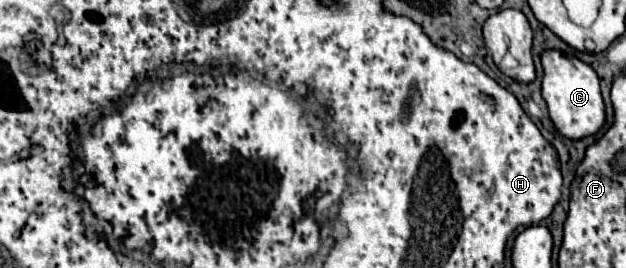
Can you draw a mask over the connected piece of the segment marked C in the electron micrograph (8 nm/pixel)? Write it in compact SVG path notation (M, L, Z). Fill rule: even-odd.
M546 50L542 54L542 66L544 66L542 96L550 106L550 118L556 130L570 140L582 140L598 134L606 124L606 110L596 72L576 56L566 56L558 50Z

